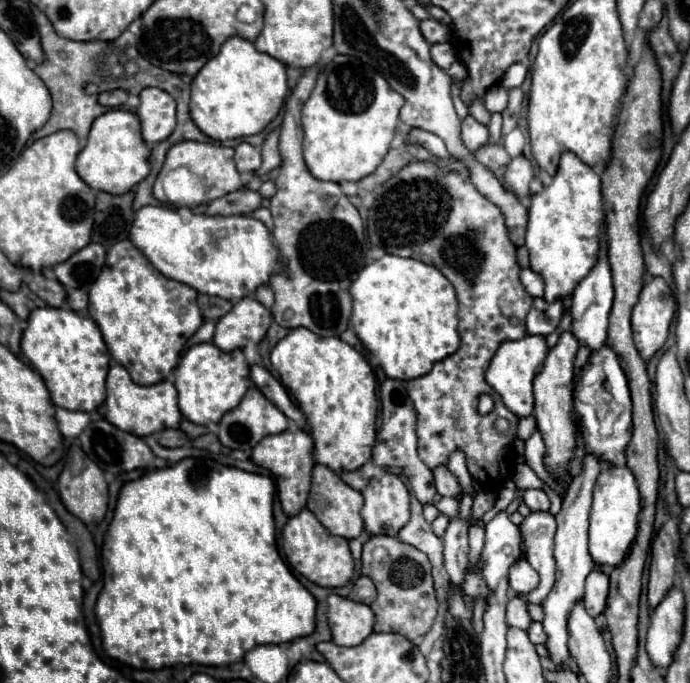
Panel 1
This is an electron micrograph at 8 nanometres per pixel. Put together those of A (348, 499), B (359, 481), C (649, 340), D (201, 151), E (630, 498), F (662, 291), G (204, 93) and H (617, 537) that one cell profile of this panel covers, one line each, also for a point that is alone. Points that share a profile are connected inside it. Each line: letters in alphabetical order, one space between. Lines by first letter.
A
B
C F
D
E H
G

